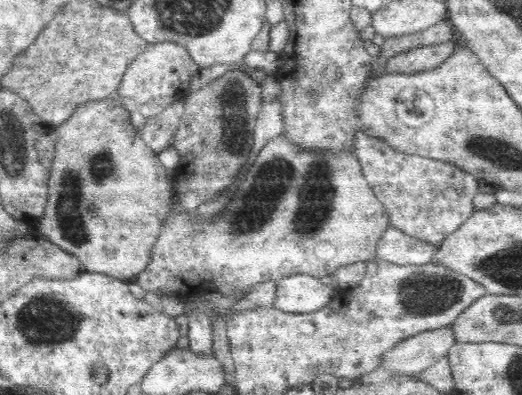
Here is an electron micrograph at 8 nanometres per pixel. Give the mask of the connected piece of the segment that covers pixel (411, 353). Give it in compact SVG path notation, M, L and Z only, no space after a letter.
M451 327L420 332L387 350L382 355L380 369L392 375L416 377L447 356L456 343Z

